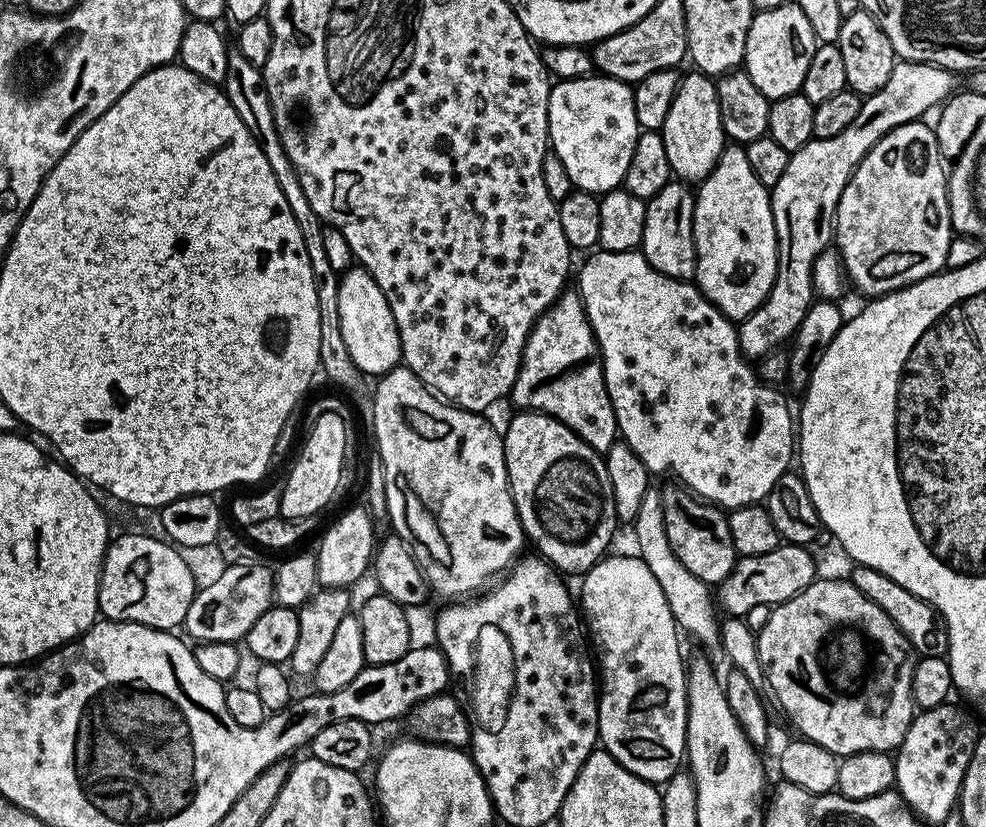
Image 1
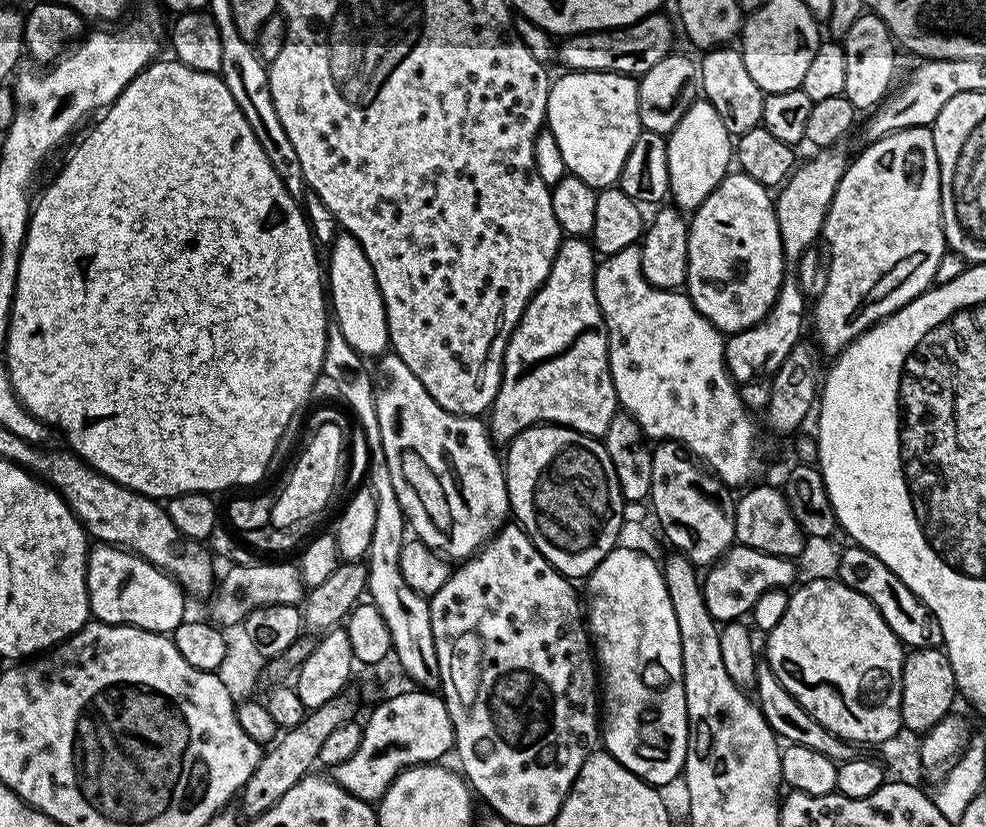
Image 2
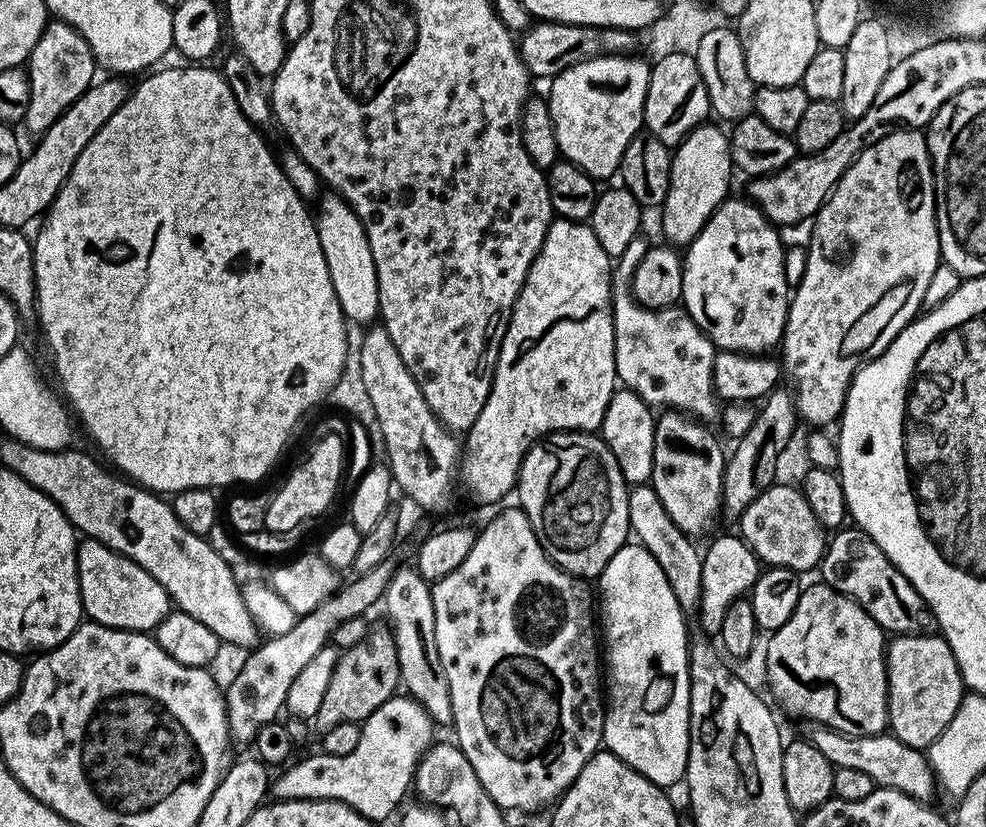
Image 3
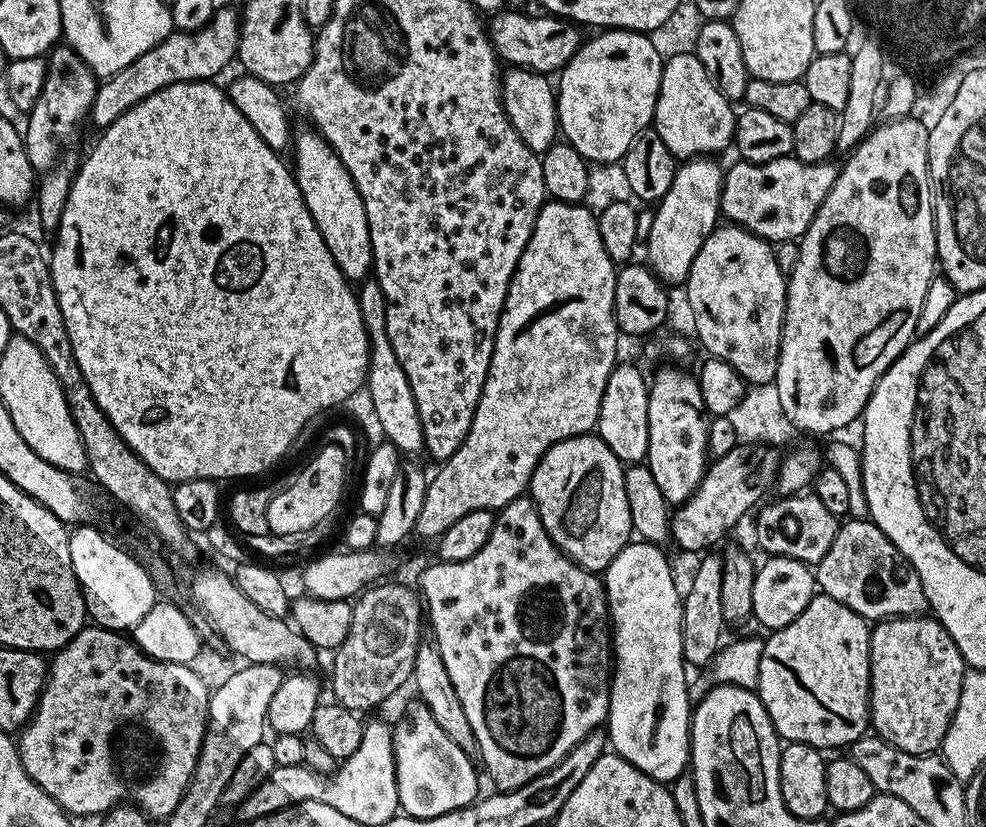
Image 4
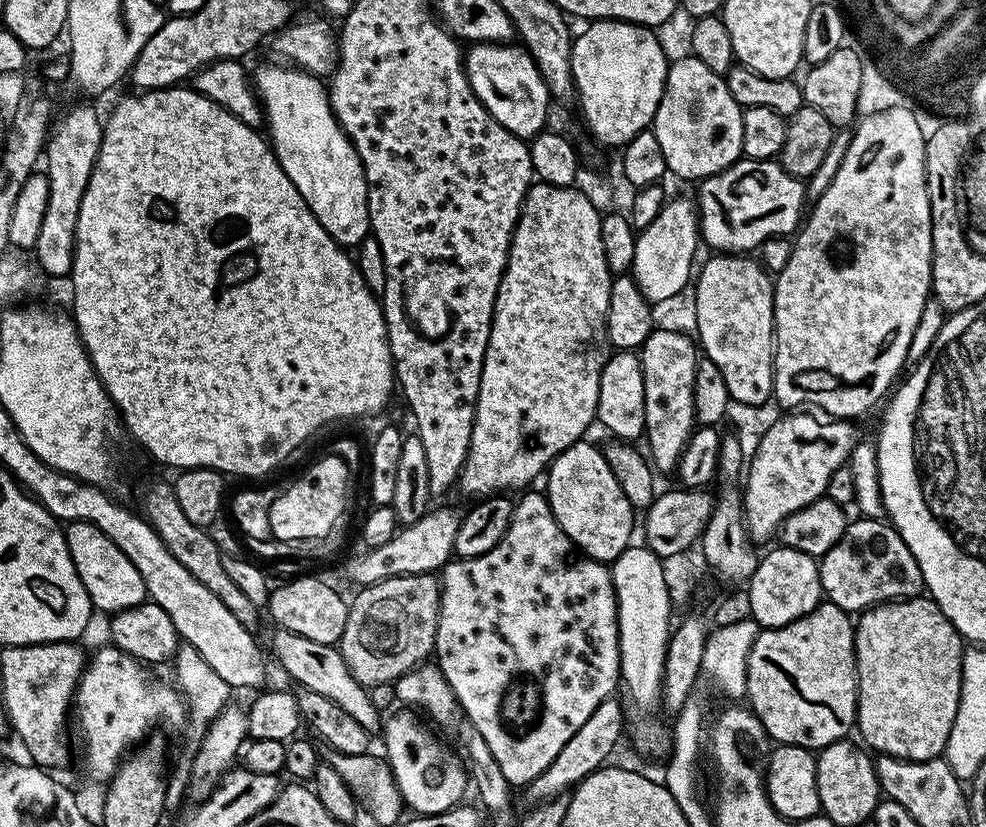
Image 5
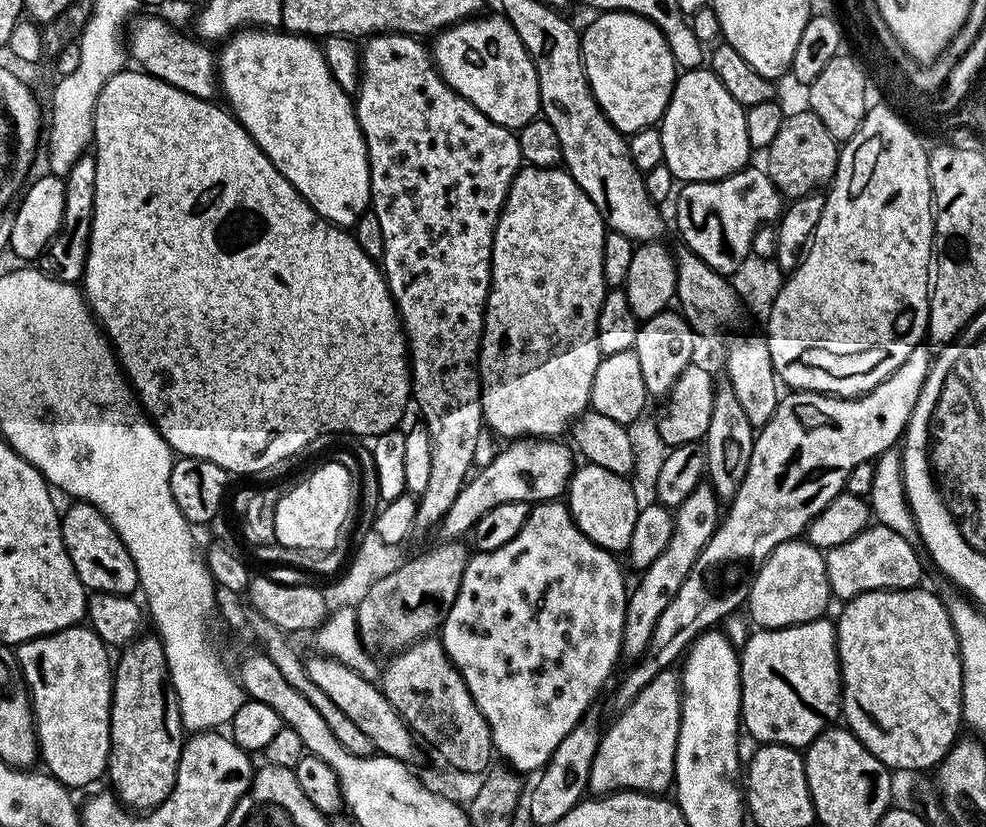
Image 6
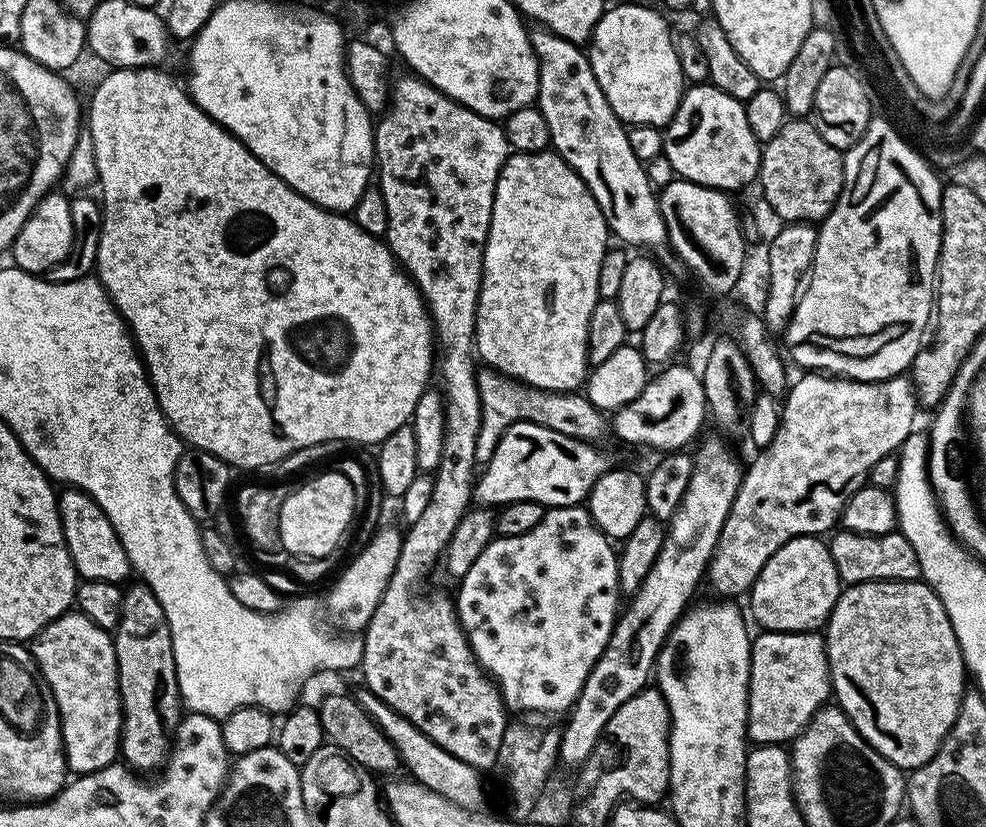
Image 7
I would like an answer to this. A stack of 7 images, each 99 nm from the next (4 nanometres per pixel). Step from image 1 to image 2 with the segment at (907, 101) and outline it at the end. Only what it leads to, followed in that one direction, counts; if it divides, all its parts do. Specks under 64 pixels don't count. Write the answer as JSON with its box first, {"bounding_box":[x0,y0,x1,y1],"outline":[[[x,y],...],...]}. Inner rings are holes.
{"bounding_box":[724,150,846,385],"outline":[[[820,150],[815,153],[813,160],[806,161],[804,165],[801,163],[779,189],[780,197],[775,197],[774,207],[780,223],[780,238],[789,249],[803,250],[813,243],[815,236],[817,239],[821,235],[824,216],[828,213],[846,167],[846,160],[840,156],[831,156],[832,154],[831,151]],[[788,282],[781,287],[780,295],[776,297],[776,304],[772,307],[768,317],[760,324],[747,328],[741,332],[731,333],[724,342],[724,365],[737,385],[744,385],[755,380],[769,368],[769,373],[776,373],[786,362],[790,350],[801,343],[800,331],[806,328],[806,296],[796,282]]]}

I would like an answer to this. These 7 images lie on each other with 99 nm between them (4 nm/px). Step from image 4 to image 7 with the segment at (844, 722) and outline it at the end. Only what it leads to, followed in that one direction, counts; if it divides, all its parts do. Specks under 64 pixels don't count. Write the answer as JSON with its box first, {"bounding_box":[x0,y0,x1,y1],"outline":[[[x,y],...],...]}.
{"bounding_box":[747,630,832,745],"outline":[[[767,630],[761,631],[753,639],[752,642],[752,657],[750,658],[750,674],[748,675],[748,734],[747,739],[753,745],[761,744],[779,744],[787,745],[789,742],[796,739],[800,735],[800,731],[808,725],[814,718],[814,714],[819,708],[825,707],[829,703],[830,693],[832,690],[832,682],[828,678],[828,649],[824,646],[824,636],[816,632],[770,632]]]}

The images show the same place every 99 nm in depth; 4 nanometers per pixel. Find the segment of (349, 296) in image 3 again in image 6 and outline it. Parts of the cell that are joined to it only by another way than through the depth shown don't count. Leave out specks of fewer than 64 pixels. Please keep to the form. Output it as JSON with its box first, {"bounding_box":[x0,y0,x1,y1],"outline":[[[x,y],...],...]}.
{"bounding_box":[218,28,372,229],"outline":[[[250,28],[241,30],[236,35],[228,37],[227,40],[223,41],[221,48],[224,49],[219,49],[218,52],[218,88],[222,96],[228,99],[226,101],[227,107],[232,115],[236,117],[236,121],[250,134],[250,138],[254,138],[256,145],[266,154],[266,158],[270,158],[270,162],[276,169],[284,175],[286,182],[290,182],[290,186],[294,186],[294,190],[298,190],[298,194],[302,199],[322,219],[329,220],[337,228],[351,229],[358,222],[358,218],[369,211],[370,208],[372,187],[370,186],[370,170],[368,169],[368,151],[366,150],[364,135],[358,126],[353,97],[349,93],[344,92],[342,86],[338,86],[338,82],[324,57],[323,47],[310,36],[293,36],[279,30]]]}

